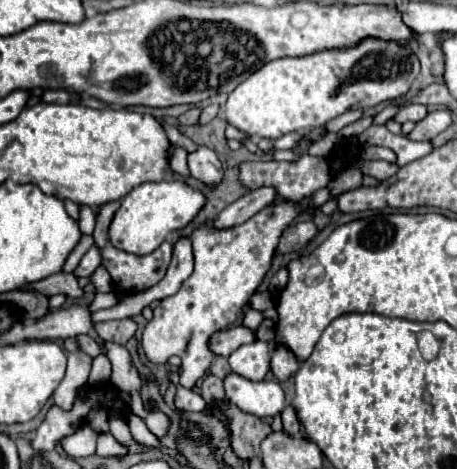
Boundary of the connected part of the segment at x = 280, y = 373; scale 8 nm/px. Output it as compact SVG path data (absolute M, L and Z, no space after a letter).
M278 348L278 350L274 350L274 354L272 354L270 368L272 368L272 374L274 374L280 382L284 382L284 380L292 378L292 376L298 372L300 362L296 360L296 356L294 356L290 350Z

